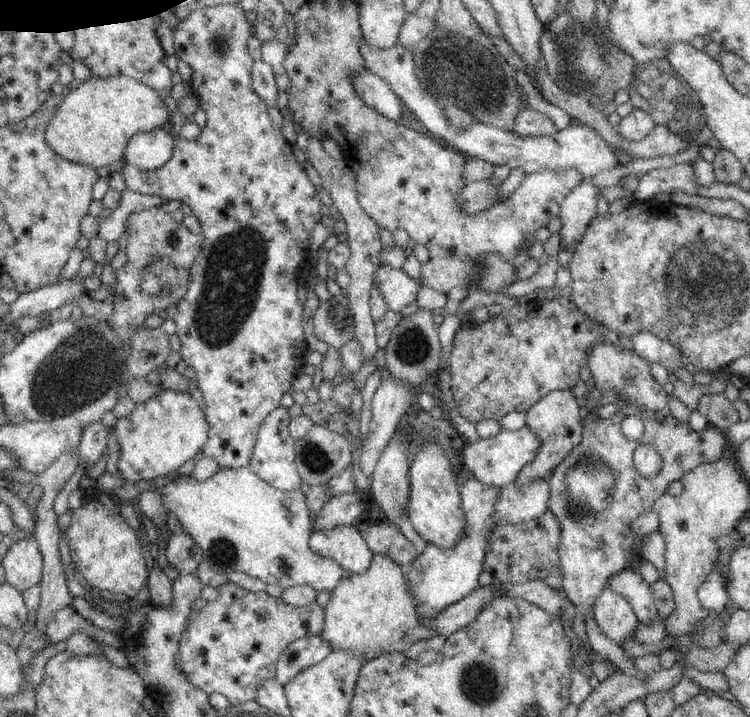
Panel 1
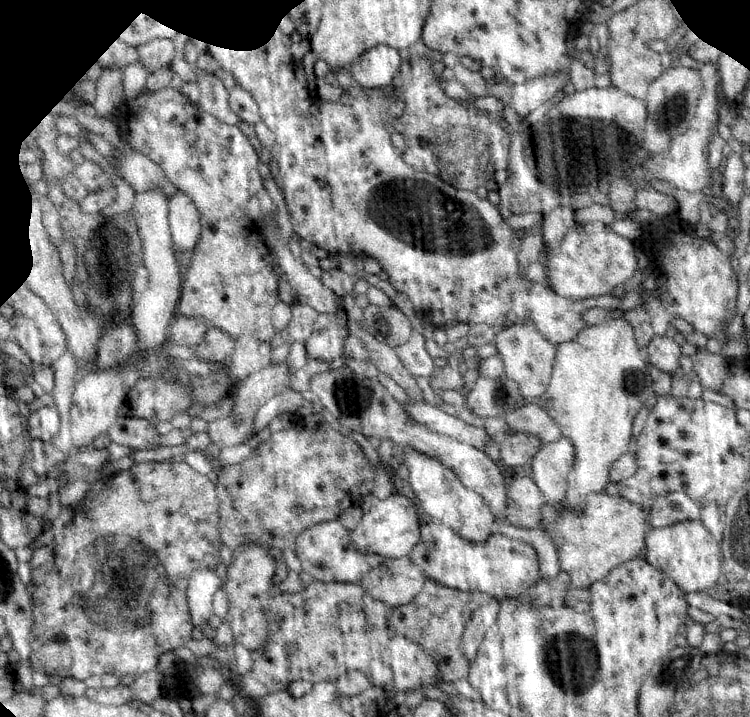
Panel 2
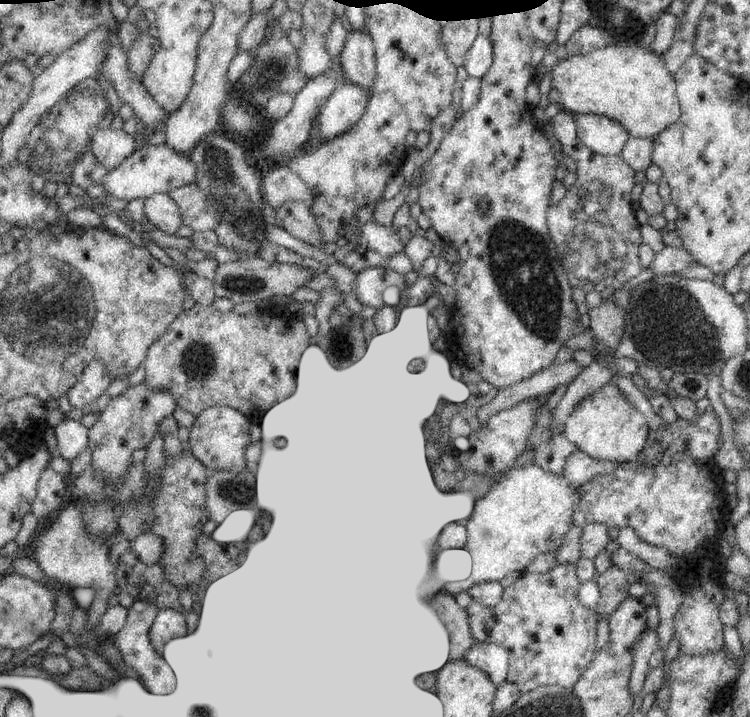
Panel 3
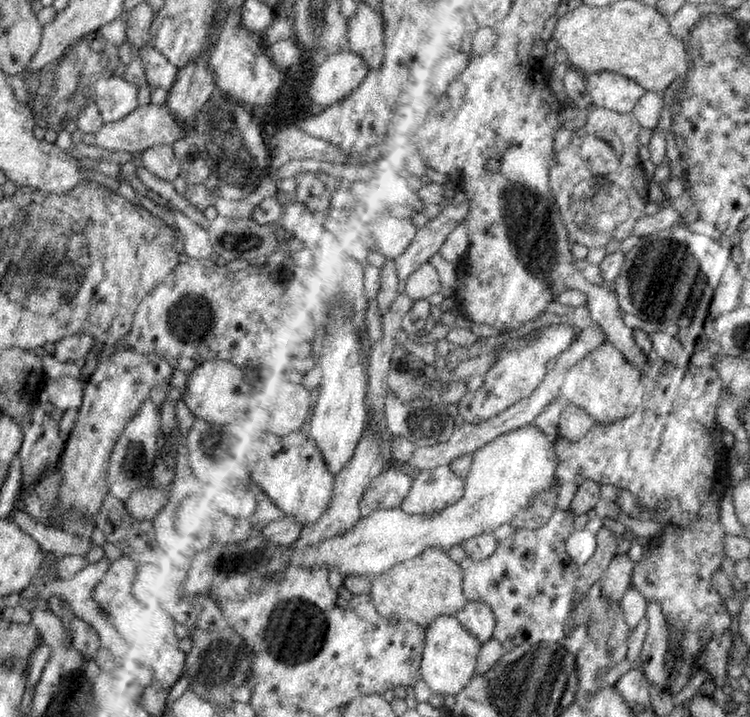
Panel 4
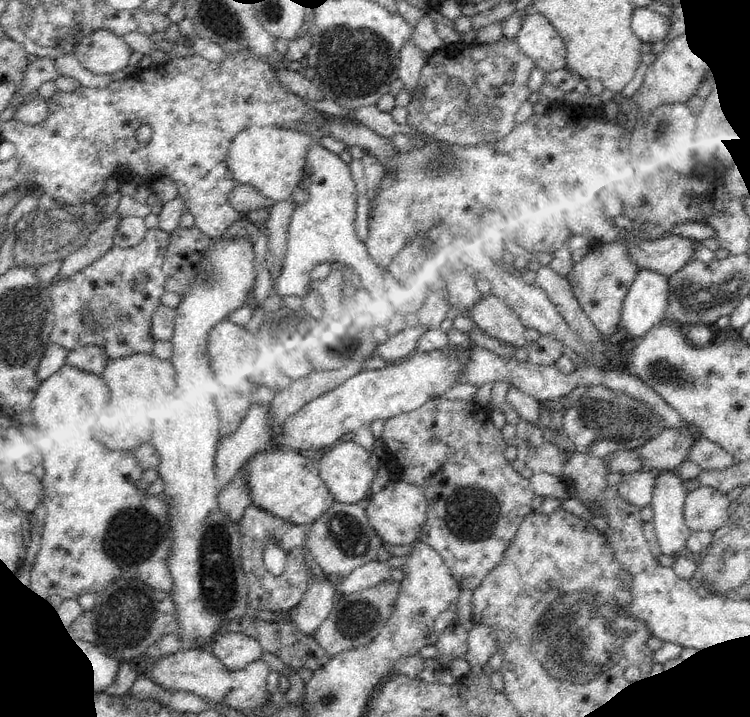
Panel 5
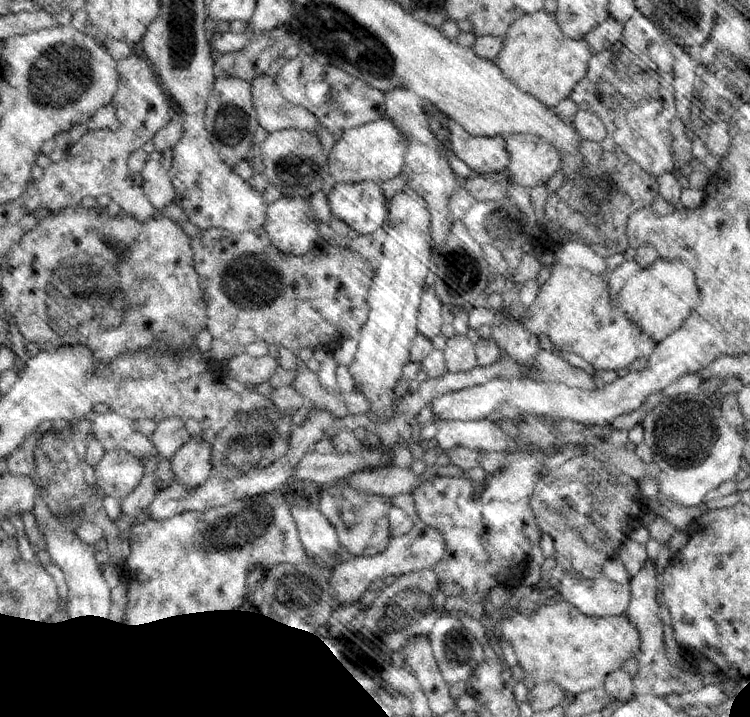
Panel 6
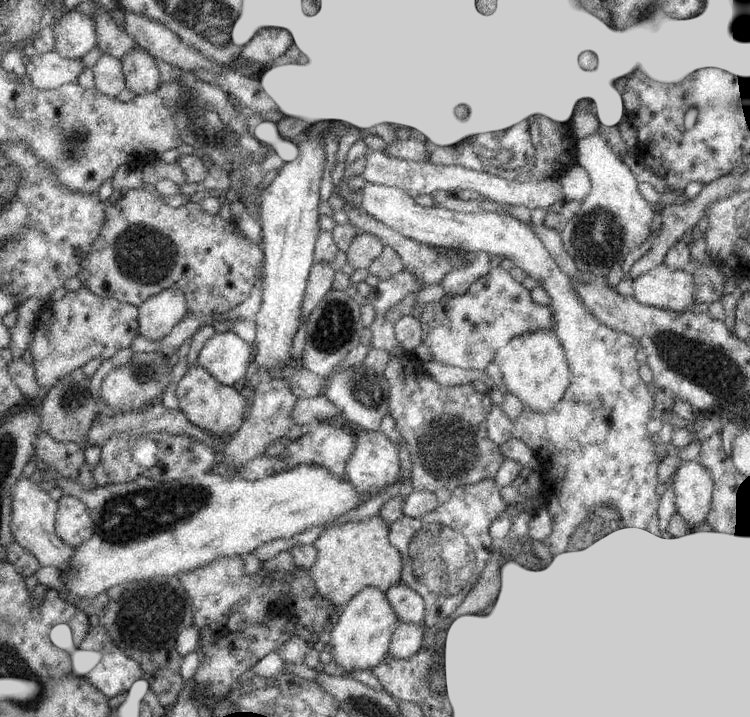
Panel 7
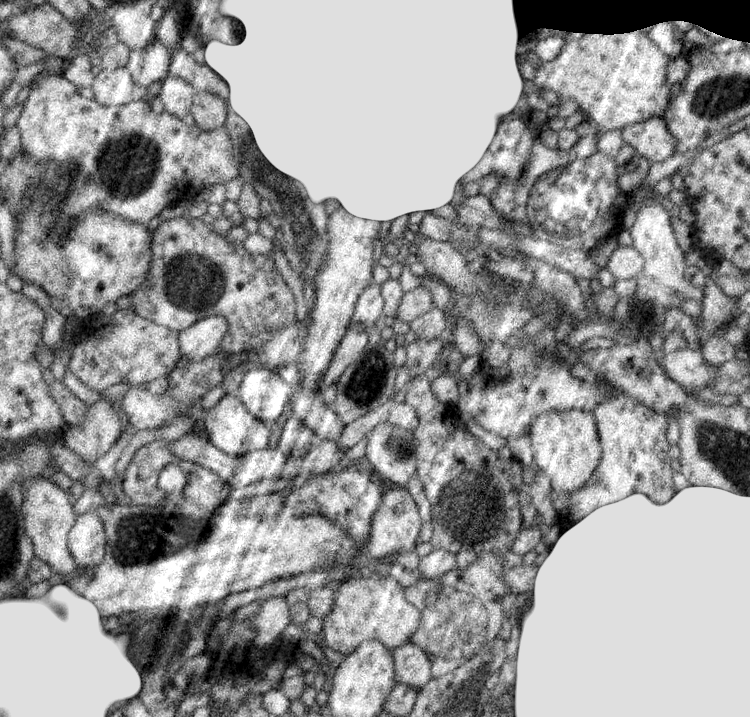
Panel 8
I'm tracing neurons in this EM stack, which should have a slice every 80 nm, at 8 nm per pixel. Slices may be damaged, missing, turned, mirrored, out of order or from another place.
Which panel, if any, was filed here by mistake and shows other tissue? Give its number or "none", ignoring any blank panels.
none

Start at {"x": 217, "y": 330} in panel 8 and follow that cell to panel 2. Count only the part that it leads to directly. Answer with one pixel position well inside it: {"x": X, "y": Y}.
{"x": 324, "y": 550}

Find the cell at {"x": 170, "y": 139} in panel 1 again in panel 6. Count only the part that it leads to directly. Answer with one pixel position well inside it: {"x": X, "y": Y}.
{"x": 602, "y": 596}

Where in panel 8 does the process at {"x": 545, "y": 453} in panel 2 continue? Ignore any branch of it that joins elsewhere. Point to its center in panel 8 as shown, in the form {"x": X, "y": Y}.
{"x": 394, "y": 527}

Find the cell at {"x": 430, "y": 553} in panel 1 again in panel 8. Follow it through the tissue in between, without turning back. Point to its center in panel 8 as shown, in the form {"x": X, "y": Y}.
{"x": 229, "y": 425}

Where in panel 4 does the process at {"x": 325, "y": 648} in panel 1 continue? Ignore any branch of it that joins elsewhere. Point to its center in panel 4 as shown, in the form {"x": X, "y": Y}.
{"x": 478, "y": 618}

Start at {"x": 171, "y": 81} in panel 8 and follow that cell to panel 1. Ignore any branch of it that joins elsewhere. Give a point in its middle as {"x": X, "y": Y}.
{"x": 580, "y": 206}

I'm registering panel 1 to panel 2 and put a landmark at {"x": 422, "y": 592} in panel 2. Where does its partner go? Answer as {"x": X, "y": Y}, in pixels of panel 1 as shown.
{"x": 521, "y": 523}

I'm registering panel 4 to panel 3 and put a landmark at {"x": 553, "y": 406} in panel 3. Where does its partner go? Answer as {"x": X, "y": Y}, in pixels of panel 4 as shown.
{"x": 552, "y": 360}

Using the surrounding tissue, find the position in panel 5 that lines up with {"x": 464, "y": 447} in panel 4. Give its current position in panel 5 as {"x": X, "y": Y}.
{"x": 263, "y": 309}

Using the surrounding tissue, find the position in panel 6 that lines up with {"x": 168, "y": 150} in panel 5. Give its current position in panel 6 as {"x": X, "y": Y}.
{"x": 724, "y": 229}

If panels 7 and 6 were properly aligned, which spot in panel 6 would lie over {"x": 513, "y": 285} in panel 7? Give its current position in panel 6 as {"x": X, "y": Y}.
{"x": 617, "y": 363}

